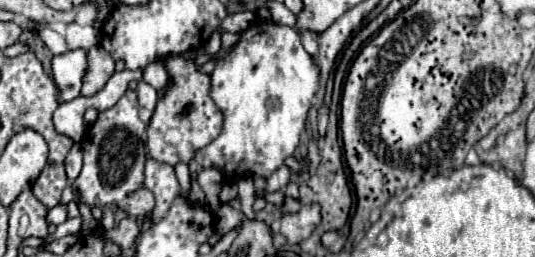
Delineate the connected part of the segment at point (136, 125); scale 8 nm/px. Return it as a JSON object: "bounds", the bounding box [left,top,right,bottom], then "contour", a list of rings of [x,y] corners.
{"bounds":[71,89,155,217],"contour":[[[127,89],[125,95],[107,111],[97,113],[97,121],[85,131],[81,139],[83,169],[77,179],[71,181],[79,201],[89,207],[117,205],[131,217],[143,217],[155,207],[155,197],[143,187],[145,165],[145,123],[137,115],[137,93]]]}

